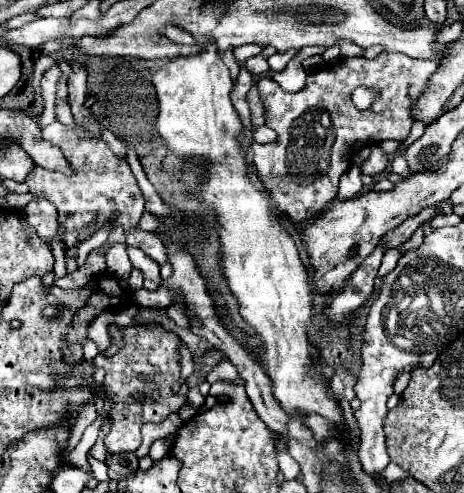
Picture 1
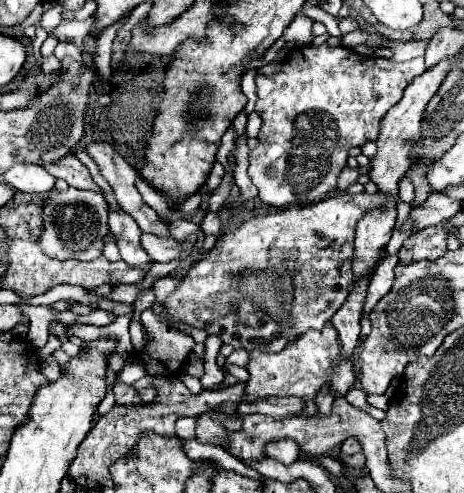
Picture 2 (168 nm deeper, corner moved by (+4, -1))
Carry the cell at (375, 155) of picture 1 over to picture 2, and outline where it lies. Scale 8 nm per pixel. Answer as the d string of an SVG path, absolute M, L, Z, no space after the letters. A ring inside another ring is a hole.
M345 166L345 168L341 170L339 178L337 178L337 186L339 186L339 190L347 190L353 182L357 182L357 178L359 178L359 172L357 172L355 168Z

